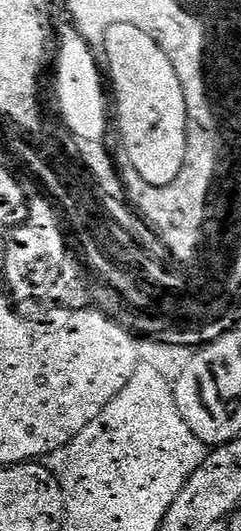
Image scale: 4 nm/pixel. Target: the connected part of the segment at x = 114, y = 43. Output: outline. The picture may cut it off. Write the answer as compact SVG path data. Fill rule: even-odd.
M118 20L105 30L97 50L105 67L105 78L109 83L110 93L111 90L115 93L113 122L114 125L115 122L119 125L118 141L121 143L121 149L129 154L138 181L143 182L146 187L170 185L182 168L183 158L186 156L185 132L188 117L181 84L169 56L140 28L133 28L132 23Z

